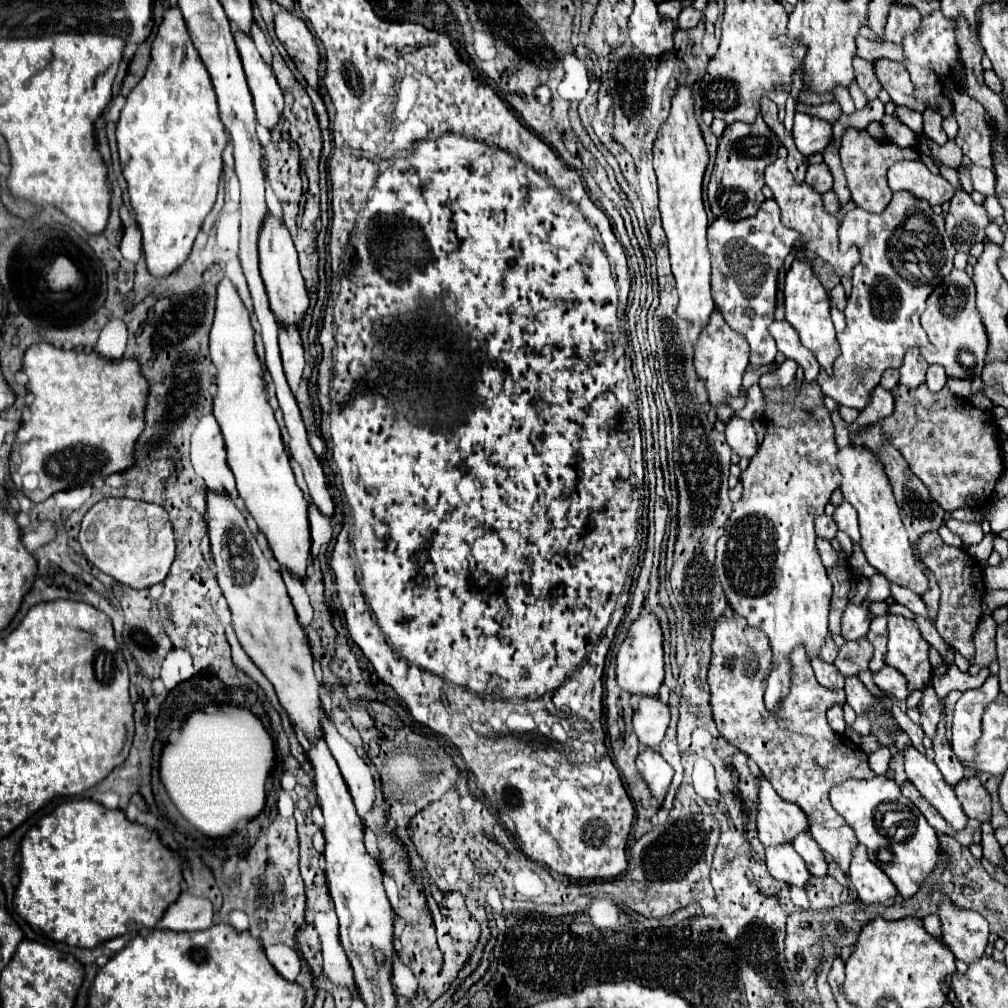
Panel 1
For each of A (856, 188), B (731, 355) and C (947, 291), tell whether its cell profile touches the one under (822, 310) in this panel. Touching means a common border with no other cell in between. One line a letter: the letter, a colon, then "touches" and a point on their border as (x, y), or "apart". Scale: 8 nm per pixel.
A: apart
B: apart
C: apart

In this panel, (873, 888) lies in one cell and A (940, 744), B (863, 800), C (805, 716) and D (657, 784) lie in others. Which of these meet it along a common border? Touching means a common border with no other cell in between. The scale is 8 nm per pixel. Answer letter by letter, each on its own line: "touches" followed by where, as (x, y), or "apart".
A: apart
B: touches (879, 867)
C: touches (851, 857)
D: apart

